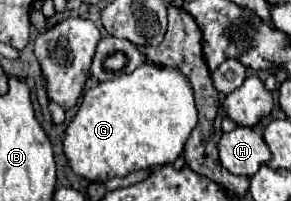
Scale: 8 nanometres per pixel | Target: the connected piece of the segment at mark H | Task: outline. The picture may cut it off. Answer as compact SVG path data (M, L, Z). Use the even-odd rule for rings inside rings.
M235 127L233 131L223 133L217 149L221 165L235 175L251 177L271 159L267 143L251 127Z

